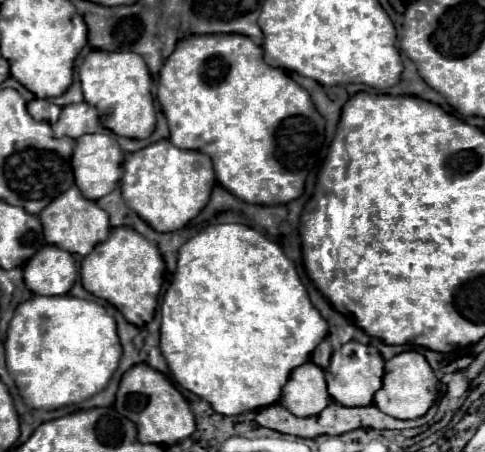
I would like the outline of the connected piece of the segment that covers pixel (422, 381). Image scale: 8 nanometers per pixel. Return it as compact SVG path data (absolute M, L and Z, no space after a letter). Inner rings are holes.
M408 350L400 352L398 356L390 358L384 368L384 378L382 378L382 388L374 394L374 404L386 412L388 416L400 418L400 420L410 420L410 418L420 418L428 412L428 408L436 400L436 386L438 378L434 376L430 364L420 352Z

